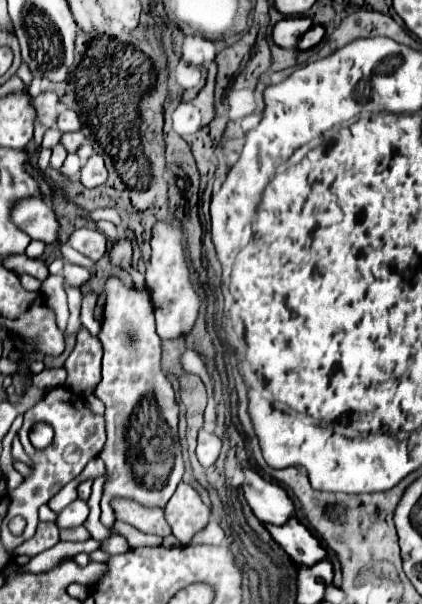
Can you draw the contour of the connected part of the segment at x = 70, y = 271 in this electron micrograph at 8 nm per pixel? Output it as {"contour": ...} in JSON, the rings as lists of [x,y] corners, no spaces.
{"contour":[[[65,265],[65,281],[67,285],[73,285],[73,287],[81,287],[83,283],[89,281],[89,271],[85,271],[83,267],[73,267],[73,265]]]}

